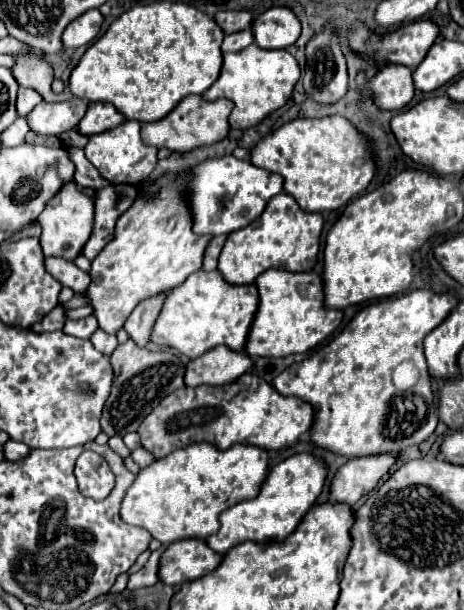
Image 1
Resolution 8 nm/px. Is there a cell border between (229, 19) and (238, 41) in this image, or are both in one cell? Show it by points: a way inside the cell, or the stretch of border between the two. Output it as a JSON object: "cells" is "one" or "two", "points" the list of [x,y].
{"cells":"two","points":[[225,35],[234,34],[234,32],[241,32],[246,31],[247,29],[251,29]]}

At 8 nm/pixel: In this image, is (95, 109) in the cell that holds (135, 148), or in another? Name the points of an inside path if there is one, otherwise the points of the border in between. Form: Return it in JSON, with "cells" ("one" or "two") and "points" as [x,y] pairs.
{"cells":"two","points":[[88,137],[93,136],[94,134],[101,134],[102,132],[107,132],[108,130],[117,128],[120,124],[123,124],[127,119]]}

